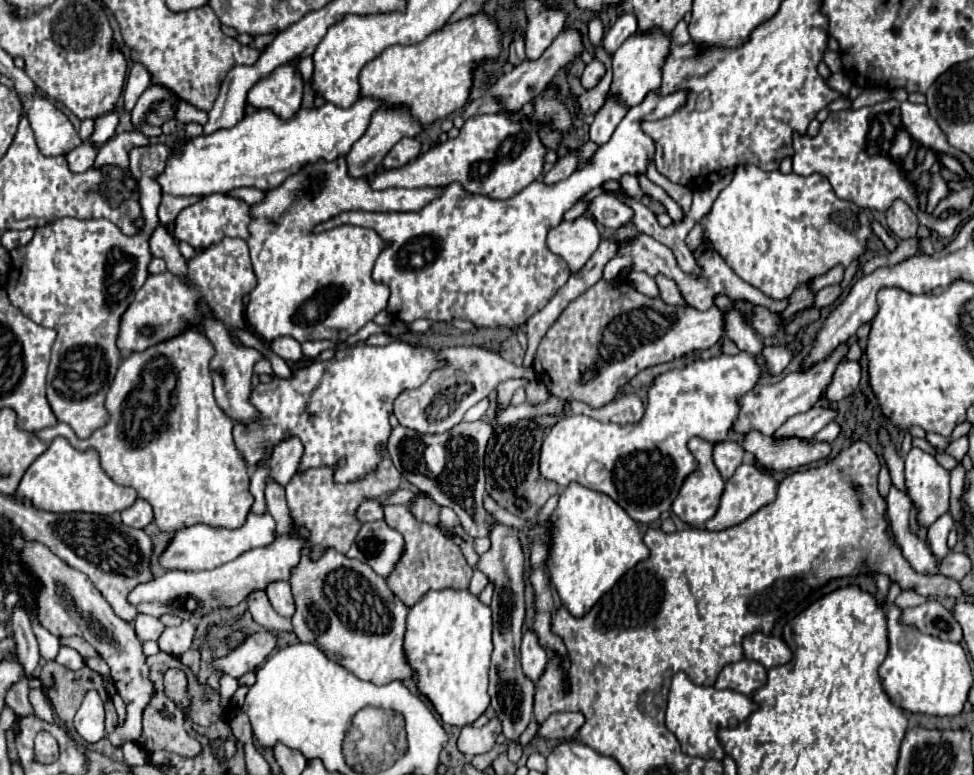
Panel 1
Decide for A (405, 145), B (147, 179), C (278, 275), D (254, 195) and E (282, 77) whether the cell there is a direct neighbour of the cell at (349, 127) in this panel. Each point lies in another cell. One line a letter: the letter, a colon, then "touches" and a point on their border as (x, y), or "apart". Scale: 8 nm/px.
A: apart
B: touches (161, 172)
C: touches (303, 168)
D: touches (248, 187)
E: touches (276, 113)

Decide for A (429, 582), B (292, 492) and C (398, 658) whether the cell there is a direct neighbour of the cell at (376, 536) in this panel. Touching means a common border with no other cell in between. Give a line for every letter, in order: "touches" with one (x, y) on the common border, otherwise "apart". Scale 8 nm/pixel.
A: touches (403, 544)
B: touches (353, 540)
C: touches (367, 565)

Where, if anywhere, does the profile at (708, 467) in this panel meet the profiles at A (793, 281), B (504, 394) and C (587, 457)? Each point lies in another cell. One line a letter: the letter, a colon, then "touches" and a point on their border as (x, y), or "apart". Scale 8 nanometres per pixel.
A: apart
B: apart
C: touches (695, 461)

